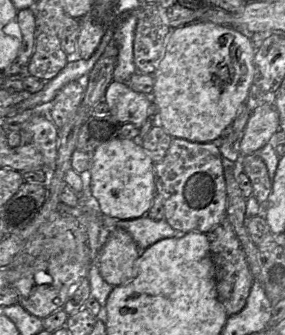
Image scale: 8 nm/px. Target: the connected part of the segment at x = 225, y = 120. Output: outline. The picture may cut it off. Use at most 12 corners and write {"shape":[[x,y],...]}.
{"shape":[[171,30],[151,101],[173,138],[215,142],[249,96],[256,46]]}

